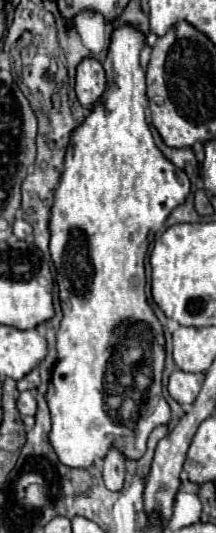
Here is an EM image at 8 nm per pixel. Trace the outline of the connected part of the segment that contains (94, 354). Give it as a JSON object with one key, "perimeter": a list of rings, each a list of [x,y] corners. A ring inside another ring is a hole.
{"perimeter":[[[124,23],[120,27],[116,27],[112,31],[110,37],[110,47],[108,47],[108,55],[104,61],[104,71],[106,71],[106,89],[102,93],[102,97],[98,99],[98,103],[94,103],[94,107],[88,111],[88,115],[84,117],[84,121],[72,131],[70,137],[70,145],[66,149],[66,157],[64,157],[64,171],[60,177],[60,185],[54,193],[54,205],[50,211],[50,221],[48,221],[48,229],[50,229],[50,253],[52,253],[52,261],[56,265],[56,283],[60,289],[60,305],[62,305],[62,313],[64,319],[60,323],[58,329],[58,363],[52,371],[52,381],[48,387],[48,407],[50,407],[50,415],[52,415],[52,431],[50,431],[50,443],[58,455],[58,459],[68,465],[68,467],[90,467],[94,463],[94,459],[104,457],[110,445],[116,445],[126,457],[130,459],[140,459],[146,451],[146,439],[150,435],[150,431],[158,425],[164,425],[170,421],[170,407],[162,395],[162,369],[164,369],[164,333],[162,333],[162,323],[158,321],[158,317],[154,315],[148,299],[146,299],[146,273],[144,273],[144,259],[146,259],[146,251],[148,251],[148,243],[150,243],[150,235],[154,235],[156,229],[162,229],[166,217],[170,215],[170,211],[184,203],[186,195],[188,195],[188,185],[178,179],[176,167],[160,153],[160,149],[154,145],[150,127],[146,123],[146,105],[148,105],[148,97],[146,97],[146,83],[144,83],[144,71],[140,67],[140,51],[144,47],[144,33],[130,23]]]}

